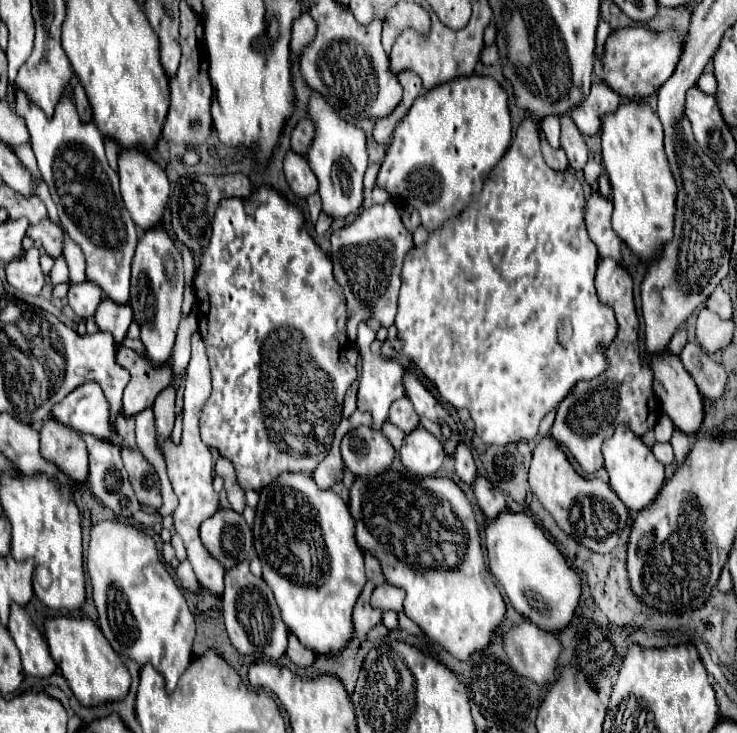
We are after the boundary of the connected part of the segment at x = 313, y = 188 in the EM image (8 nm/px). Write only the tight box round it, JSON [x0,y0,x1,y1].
[283,151,317,197]

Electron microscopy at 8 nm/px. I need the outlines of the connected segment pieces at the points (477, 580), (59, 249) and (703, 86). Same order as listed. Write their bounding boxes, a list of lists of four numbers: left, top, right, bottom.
[[349,473,505,659],[27,221,65,257],[697,71,717,95]]

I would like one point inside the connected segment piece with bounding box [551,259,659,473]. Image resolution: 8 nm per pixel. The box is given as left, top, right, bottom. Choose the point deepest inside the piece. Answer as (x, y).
(623, 395)

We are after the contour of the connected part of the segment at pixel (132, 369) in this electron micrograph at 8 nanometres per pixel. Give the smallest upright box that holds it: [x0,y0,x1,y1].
[117,345,175,417]

